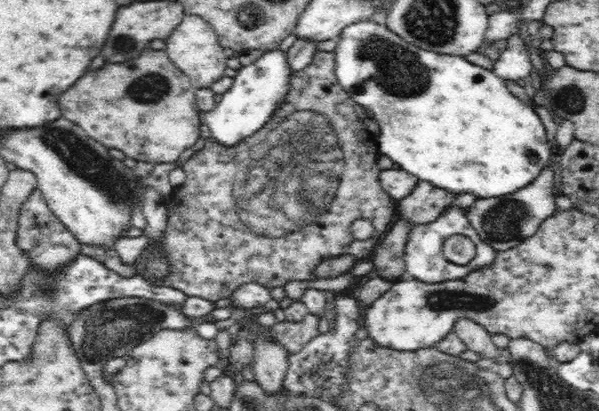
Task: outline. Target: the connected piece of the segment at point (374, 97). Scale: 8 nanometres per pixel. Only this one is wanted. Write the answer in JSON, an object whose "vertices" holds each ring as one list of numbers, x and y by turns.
{"vertices":[[373,22,350,23,339,35,339,46,335,53,335,71,339,84,349,93,354,102,369,108,373,112,373,119,380,126,380,135,376,139,380,154,387,154,393,162,397,162,400,168,417,177,420,181,430,182,437,188,447,190,451,194,471,194,479,198,495,198,505,194,513,194,521,190,523,186,529,186,531,182,547,166,551,154,551,143,547,139,545,126,541,123,539,115,531,107,515,97,503,84,503,80,497,77,493,71,475,65,458,57,457,55,437,54,433,51,423,50,419,46,410,45,399,38,387,26,377,26]]}

